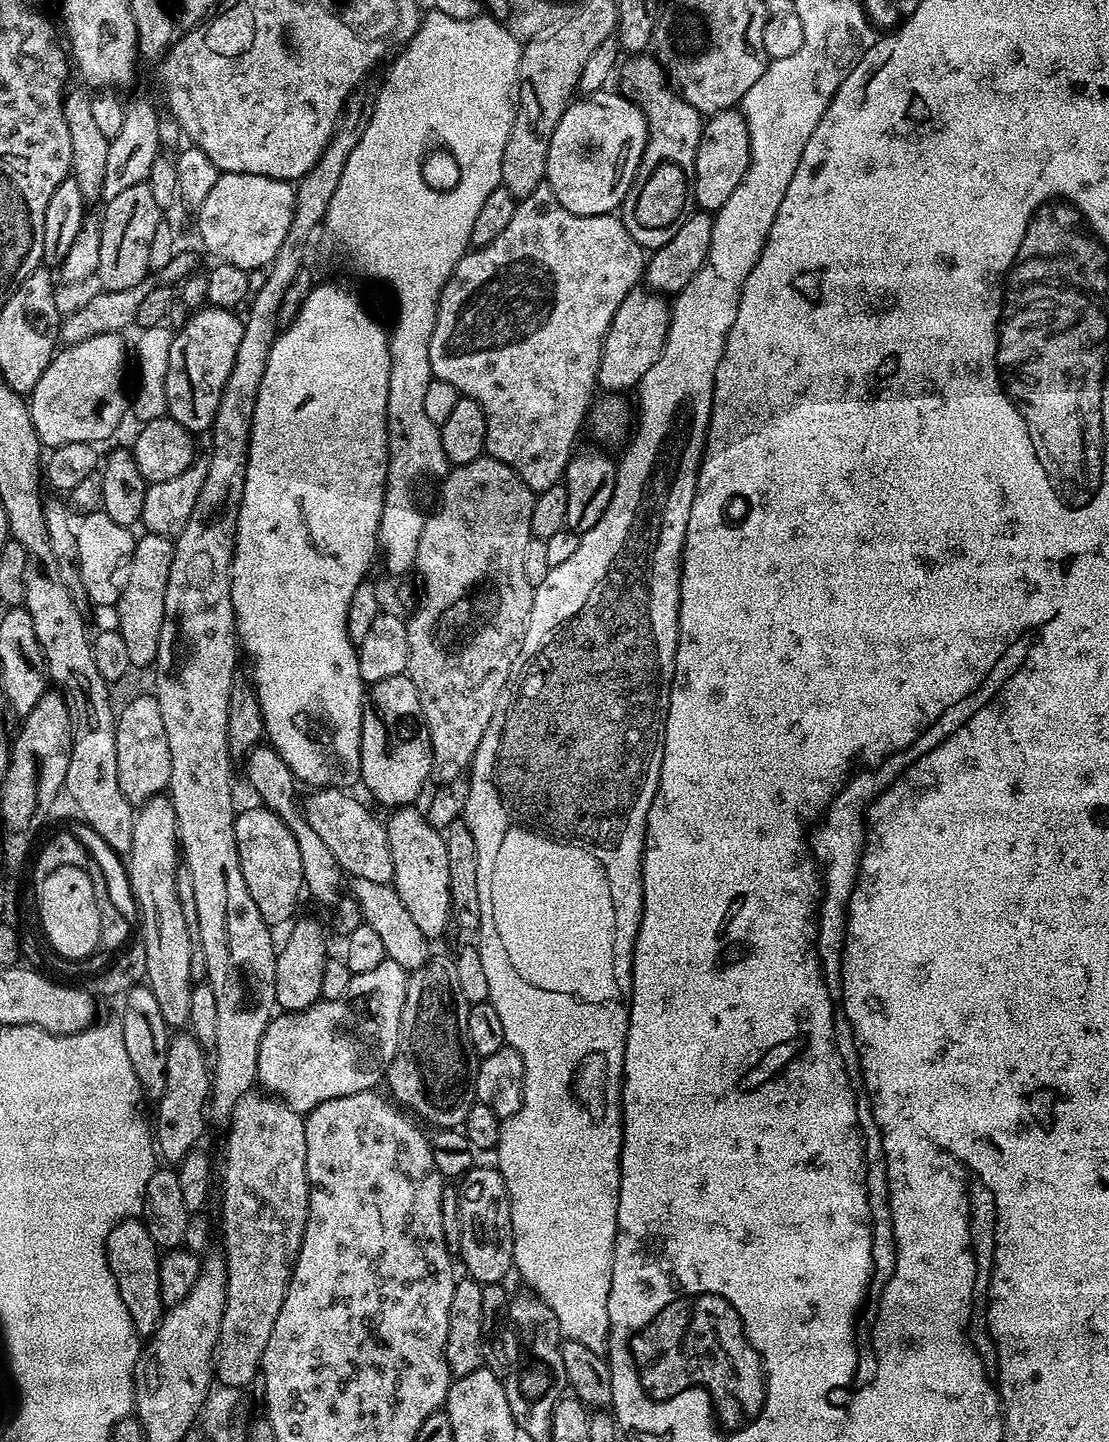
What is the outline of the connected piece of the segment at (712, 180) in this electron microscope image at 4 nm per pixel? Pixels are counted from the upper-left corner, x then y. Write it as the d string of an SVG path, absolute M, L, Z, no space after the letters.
M736 108L711 113L703 121L696 151L695 207L709 214L715 214L726 202L726 198L734 194L738 182L742 182L749 162L750 134L744 121L744 113Z

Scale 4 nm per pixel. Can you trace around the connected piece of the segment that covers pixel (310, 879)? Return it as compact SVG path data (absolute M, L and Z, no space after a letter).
M271 746L253 748L243 764L244 772L248 775L249 786L260 795L259 803L285 823L290 834L294 836L294 841L298 844L302 862L301 878L306 892L309 892L318 903L334 906L340 901L342 895L342 889L340 889L342 871L334 854L330 852L329 847L322 842L317 831L307 821L301 801L296 801L296 787L298 787L296 775L290 770L290 766L286 766L286 762L276 753L276 749Z

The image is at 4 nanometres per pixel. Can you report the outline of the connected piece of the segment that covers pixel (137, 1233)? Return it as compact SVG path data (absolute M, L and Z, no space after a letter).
M143 1219L123 1220L110 1230L106 1238L106 1258L114 1278L118 1282L118 1294L126 1302L126 1314L130 1314L132 1326L140 1334L151 1334L160 1324L166 1306L160 1293L160 1258L156 1243L150 1238Z

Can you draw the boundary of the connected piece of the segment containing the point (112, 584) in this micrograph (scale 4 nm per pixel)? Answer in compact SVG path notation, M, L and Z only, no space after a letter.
M95 510L83 517L84 521L75 525L78 544L78 562L80 563L82 583L88 591L88 599L93 605L120 602L120 591L130 582L130 566L138 539L132 528L118 526L110 514Z

